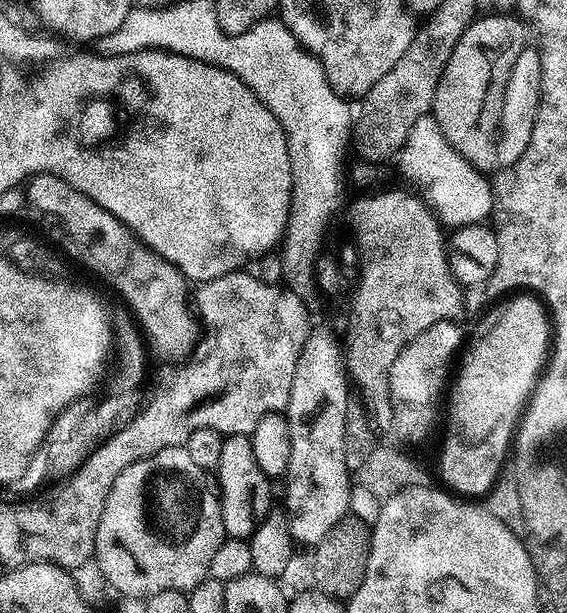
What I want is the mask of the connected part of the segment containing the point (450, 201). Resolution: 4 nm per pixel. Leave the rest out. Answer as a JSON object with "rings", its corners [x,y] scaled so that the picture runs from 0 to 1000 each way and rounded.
{"rings":[[[750,189],[739,194],[723,212],[697,253],[697,263],[700,263],[700,277],[713,297],[735,307],[741,318],[750,316],[750,320],[746,318],[748,334],[769,352],[772,361],[785,365],[790,362],[795,372],[808,372],[843,367],[864,354],[871,338],[871,315],[864,295],[861,292],[855,295],[857,289],[840,272],[813,258],[811,251],[785,228],[758,191]]]}

